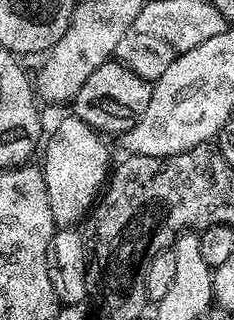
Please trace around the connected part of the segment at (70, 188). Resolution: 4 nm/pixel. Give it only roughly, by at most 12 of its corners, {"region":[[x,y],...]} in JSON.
{"region":[[76,115],[42,152],[60,228],[91,211],[110,172],[101,135]]}

